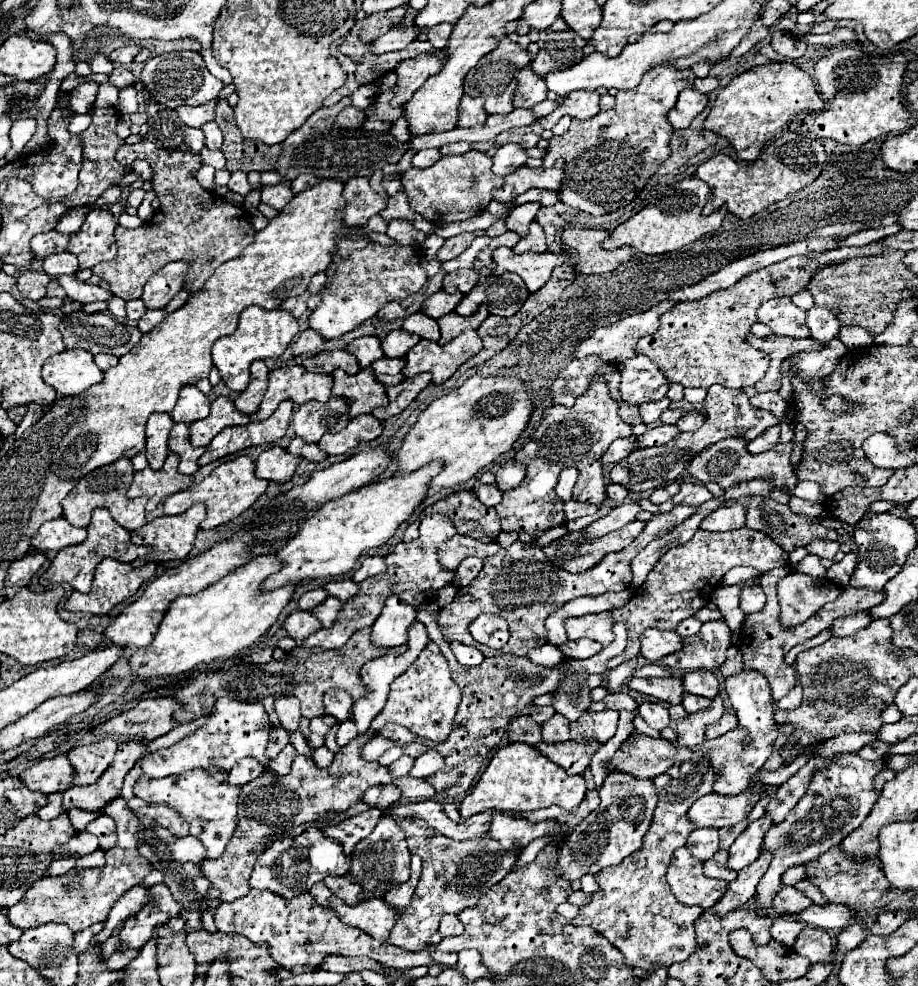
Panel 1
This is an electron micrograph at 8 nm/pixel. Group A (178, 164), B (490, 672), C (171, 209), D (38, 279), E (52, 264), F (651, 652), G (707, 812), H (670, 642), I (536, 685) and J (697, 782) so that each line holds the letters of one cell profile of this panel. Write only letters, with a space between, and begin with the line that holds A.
A C
B I
D
E
F H
G
J

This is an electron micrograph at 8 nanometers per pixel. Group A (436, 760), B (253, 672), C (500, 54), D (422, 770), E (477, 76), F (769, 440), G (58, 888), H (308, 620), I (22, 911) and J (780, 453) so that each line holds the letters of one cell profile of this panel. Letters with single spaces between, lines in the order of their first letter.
A D
B
C E
F
G I
H
J

